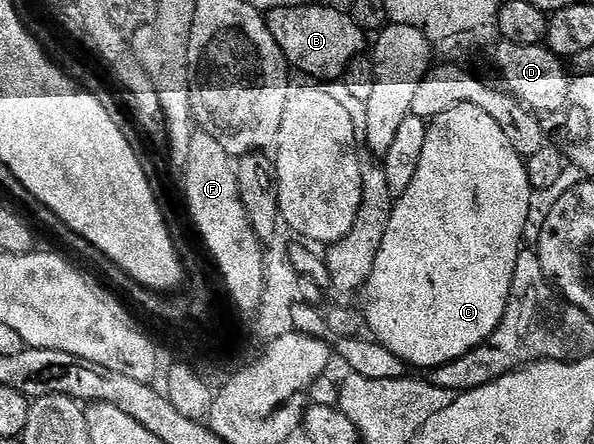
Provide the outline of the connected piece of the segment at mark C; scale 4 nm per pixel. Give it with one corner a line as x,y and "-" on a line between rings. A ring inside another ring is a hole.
452,104
448,110
444,110
429,121
424,138
424,154
420,154
420,162
416,166
416,174
408,190
404,190
404,194
393,201
393,208
390,211
389,220
385,222
374,265
364,285
364,293
366,292
365,327
367,329
370,327
374,331
373,339
377,343
392,350
392,354
400,357
407,366
414,367
415,364
418,368
433,370
439,368
441,364
452,362
471,352
476,345
485,344
486,339
494,333
496,326
501,322
506,304
510,300
510,287
516,258
524,244
522,232
525,229
532,191
526,173
526,163
523,157
516,154
516,150
512,150
512,146
504,138
504,130
500,130
500,125
489,114
484,114
480,106

